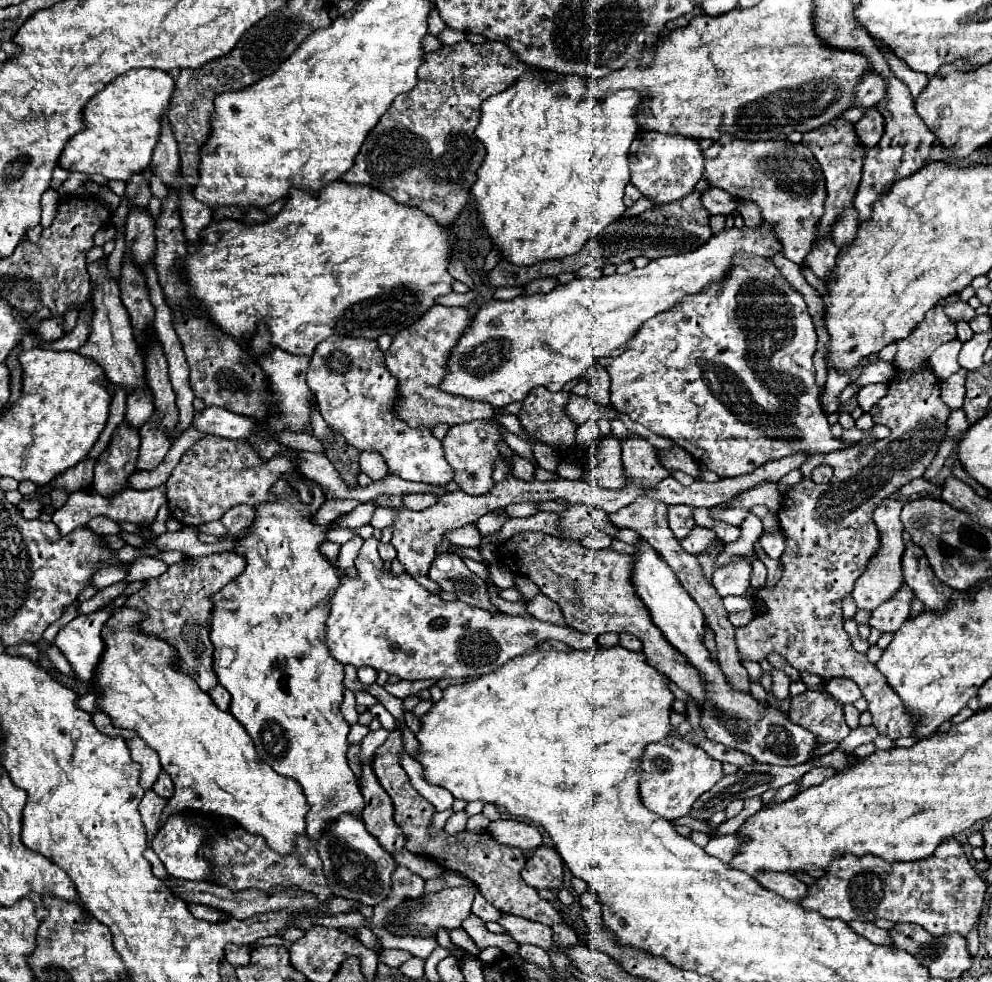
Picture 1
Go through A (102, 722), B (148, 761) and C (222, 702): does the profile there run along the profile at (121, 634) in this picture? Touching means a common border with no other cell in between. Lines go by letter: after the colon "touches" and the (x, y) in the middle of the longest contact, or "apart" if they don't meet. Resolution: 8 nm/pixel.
A: touches (109, 717)
B: touches (151, 748)
C: touches (216, 704)

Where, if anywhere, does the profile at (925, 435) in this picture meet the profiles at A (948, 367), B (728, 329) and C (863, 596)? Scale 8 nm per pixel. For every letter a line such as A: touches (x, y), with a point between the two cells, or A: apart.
A: touches (930, 356)
B: touches (824, 453)
C: touches (865, 570)

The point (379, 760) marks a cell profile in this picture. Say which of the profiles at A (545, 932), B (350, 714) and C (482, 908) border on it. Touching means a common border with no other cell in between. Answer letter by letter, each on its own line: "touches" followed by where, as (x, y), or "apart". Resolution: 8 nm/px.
A: touches (526, 918)
B: apart
C: touches (489, 902)

